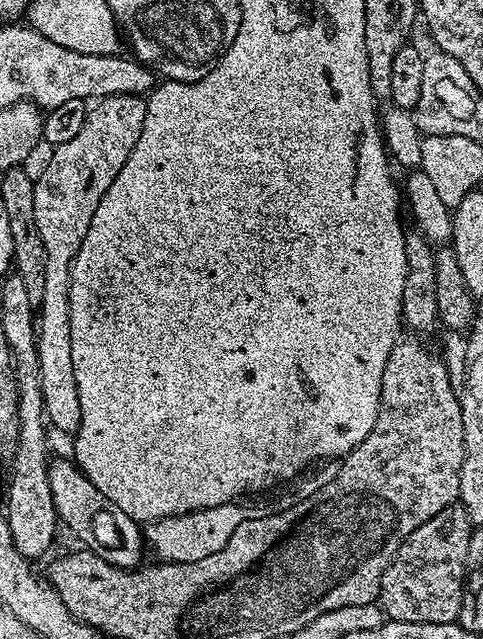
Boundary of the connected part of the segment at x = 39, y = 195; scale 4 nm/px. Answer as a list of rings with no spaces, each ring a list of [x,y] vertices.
[[[114,94],[109,98],[99,99],[95,103],[96,106],[87,111],[82,124],[82,132],[78,132],[78,136],[74,136],[74,140],[66,140],[66,144],[55,147],[51,152],[52,159],[48,162],[48,167],[41,172],[40,178],[35,179],[36,187],[34,188],[34,224],[38,224],[38,232],[42,235],[42,248],[46,248],[46,288],[44,289],[44,300],[42,309],[44,315],[39,315],[38,329],[36,332],[36,351],[38,352],[38,364],[40,365],[40,375],[42,376],[42,400],[44,401],[44,417],[53,427],[57,426],[60,430],[75,431],[80,424],[80,405],[78,404],[78,388],[74,380],[74,360],[70,360],[70,296],[68,289],[70,288],[70,280],[72,279],[72,261],[74,256],[78,256],[78,248],[82,248],[82,240],[86,240],[86,232],[90,228],[90,220],[94,220],[94,212],[98,212],[98,204],[102,204],[102,196],[106,196],[106,192],[110,188],[110,184],[114,184],[114,176],[118,176],[118,172],[122,172],[122,164],[126,164],[126,156],[130,156],[130,152],[134,148],[134,144],[138,144],[138,136],[142,132],[142,120],[146,120],[146,101],[138,94]]]

